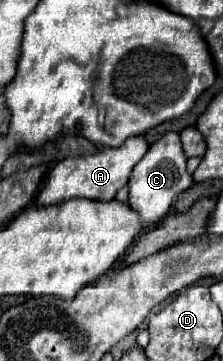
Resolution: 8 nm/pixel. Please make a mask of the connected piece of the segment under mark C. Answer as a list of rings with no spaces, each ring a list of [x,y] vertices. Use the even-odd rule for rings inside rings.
[[[176,132],[164,134],[158,142],[150,146],[146,156],[134,166],[130,174],[130,200],[128,204],[142,216],[144,226],[158,224],[170,210],[174,196],[186,192],[194,184],[192,176],[186,170],[186,154],[182,152],[182,142]]]

